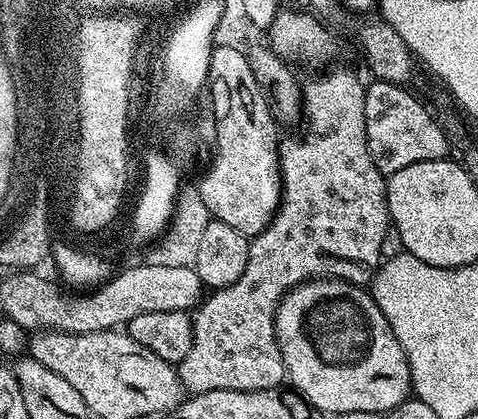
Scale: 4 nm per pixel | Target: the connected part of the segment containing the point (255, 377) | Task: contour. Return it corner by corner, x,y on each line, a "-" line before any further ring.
332,67
332,68
331,68
331,69
330,69
330,70
327,70
327,71
331,71
331,70
332,70
332,72
327,72
327,73
325,73
325,74
324,74
324,76
315,76
315,77
313,77
313,78
312,78
312,80
311,80
311,81
309,81
309,82
308,82
308,81
306,81
306,83
304,83
304,84
303,84
303,115
302,115
302,119
303,119
303,121
302,121
302,124
301,124
301,129
302,129
302,128
303,128
303,133
301,133
301,134
300,134
300,136
287,136
287,135
284,135
284,136
283,136
283,137
282,137
282,139
280,139
280,142
279,142
279,173
280,173
280,174
281,174
281,178
282,178
282,179
283,179
283,196
282,196
282,197
281,197
281,198
280,198
280,200
279,200
279,208
278,208
278,210
277,210
277,211
275,211
275,216
274,216
274,218
272,218
272,220
271,220
271,221
270,221
270,222
269,222
269,226
268,226
268,227
267,227
267,228
266,228
266,229
265,229
265,230
261,230
261,234
257,234
257,235
256,235
256,236
252,236
252,237
250,237
250,241
251,241
251,245
250,245
250,246
249,246
249,262
245,262
245,274
241,274
241,278
237,278
237,282
233,282
233,286
225,286
225,287
224,287
224,288
216,288
216,289
214,289
214,291
212,291
212,292
211,292
211,293
210,293
210,295
208,295
208,296
207,296
207,297
206,297
206,299
204,299
204,300
203,300
203,301
202,301
202,303
200,303
200,305
199,305
199,307
198,307
198,308
196,308
196,309
194,309
194,312
193,312
193,319
192,319
192,321
191,321
191,325
192,325
192,326
193,326
193,346
189,346
189,354
185,354
185,358
184,358
184,359
183,359
183,361
182,361
182,362
180,362
180,364
178,364
178,366
177,366
177,371
178,371
178,373
179,373
179,380
180,380
180,382
182,382
182,384
183,384
183,386
184,386
184,389
186,389
186,391
187,391
187,392
188,392
188,393
191,393
191,394
194,394
194,393
196,393
196,392
208,392
208,391
209,391
209,390
237,390
237,391
238,391
238,392
256,392
256,391
257,391
257,390
269,390
269,389
270,389
270,388
277,388
277,387
280,387
280,385
282,385
282,384
283,384
283,383
284,383
284,380
285,380
285,369
284,369
284,366
283,366
283,355
282,355
282,354
281,354
281,350
280,350
280,349
279,349
279,343
278,343
278,342
277,342
277,338
276,338
276,337
275,337
275,312
276,312
276,311
277,311
277,309
279,309
279,304
280,304
280,302
281,302
281,301
282,301
282,300
283,300
283,295
284,295
284,294
286,294
286,293
287,293
287,292
291,292
291,291
293,291
293,290
294,290
294,288
296,288
296,286
297,286
297,285
299,285
299,284
305,284
305,283
307,283
307,281
308,281
308,280
344,280
344,281
345,281
345,282
349,282
349,283
350,283
350,284
358,284
358,285
360,285
360,286
367,286
367,285
370,285
370,283
371,283
371,280
372,280
372,278
374,278
374,276
375,276
375,271
377,271
377,270
378,270
378,269
379,269
379,265
380,265
380,263
381,263
381,261
382,261
382,260
383,260
383,256
382,256
382,254
381,254
381,242
382,242
382,239
383,239
383,238
385,238
385,232
386,232
386,230
387,230
387,228
388,228
388,227
389,227
389,217
388,217
388,215
387,215
387,182
386,182
386,179
385,179
385,178
384,178
384,177
383,177
383,175
382,175
382,174
381,174
381,170
377,170
377,166
373,166
373,158
369,158
369,146
368,146
368,145
367,145
367,139
366,139
366,138
365,138
365,94
366,94
366,93
367,93
367,89
366,89
366,87
365,87
365,84
364,84
364,81
362,81
362,82
361,82
361,81
359,81
359,76
358,76
358,74
357,74
357,73
355,73
355,72
350,72
350,70
349,70
349,69
347,69
347,68
335,68
335,69
334,69
334,68
335,68
335,67

